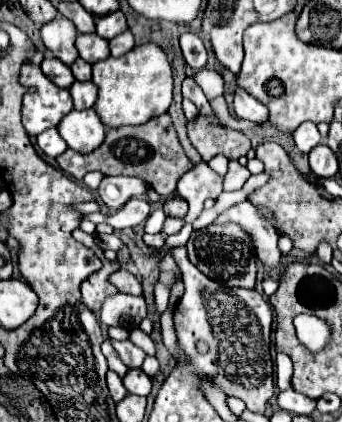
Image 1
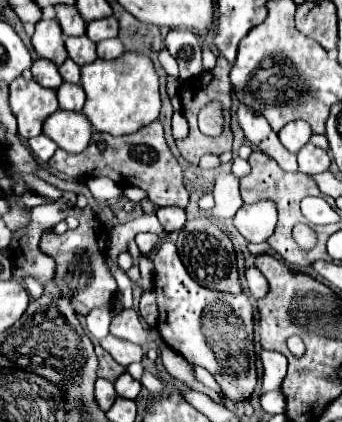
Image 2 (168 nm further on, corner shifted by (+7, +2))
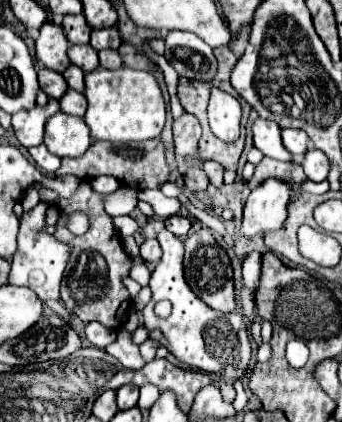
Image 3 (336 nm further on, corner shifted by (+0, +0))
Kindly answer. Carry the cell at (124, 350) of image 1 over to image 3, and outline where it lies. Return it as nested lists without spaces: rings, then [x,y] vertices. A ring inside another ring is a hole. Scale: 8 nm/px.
[[[125,329],[119,331],[117,339],[105,347],[105,351],[109,355],[113,355],[125,369],[141,369],[145,365],[139,347],[131,341],[131,333],[127,333]]]

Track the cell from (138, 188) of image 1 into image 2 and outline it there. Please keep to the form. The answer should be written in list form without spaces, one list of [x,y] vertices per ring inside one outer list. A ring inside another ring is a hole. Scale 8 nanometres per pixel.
[[[90,177],[86,181],[86,185],[88,185],[92,197],[96,199],[96,207],[92,209],[94,215],[100,215],[98,213],[100,211],[100,205],[108,207],[108,201],[110,199],[116,199],[116,197],[122,195],[122,189],[110,177]]]

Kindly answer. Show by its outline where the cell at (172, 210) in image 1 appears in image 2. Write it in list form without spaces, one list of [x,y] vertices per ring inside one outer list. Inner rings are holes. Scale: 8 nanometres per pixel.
[[[160,207],[156,211],[156,217],[160,219],[160,223],[164,225],[166,233],[172,233],[172,231],[180,231],[186,223],[186,213],[184,209],[180,207]]]

